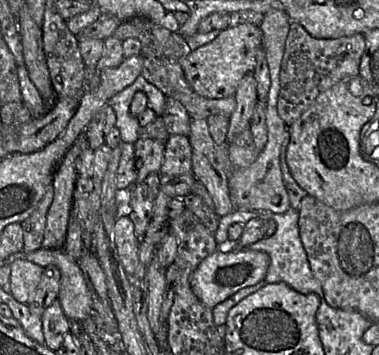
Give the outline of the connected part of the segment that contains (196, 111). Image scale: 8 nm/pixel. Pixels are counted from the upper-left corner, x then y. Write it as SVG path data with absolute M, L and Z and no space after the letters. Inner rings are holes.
M133 17L122 20L115 30L114 36L120 41L137 39L141 44L142 73L150 83L159 88L168 97L180 102L192 119L207 119L211 115L223 115L230 118L236 108L234 96L221 99L209 99L198 95L185 78L182 60L192 50L186 38L177 32L163 27L160 23L144 17Z

